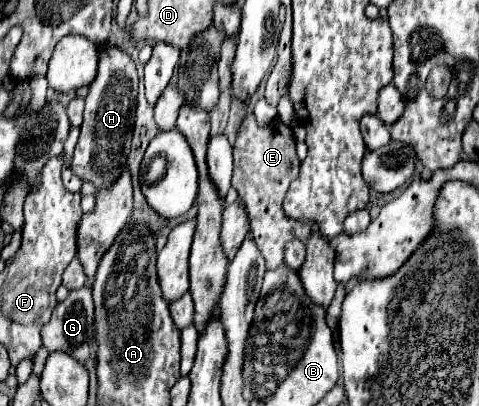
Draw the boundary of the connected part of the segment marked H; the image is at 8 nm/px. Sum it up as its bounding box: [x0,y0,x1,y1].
[72,44,138,192]

